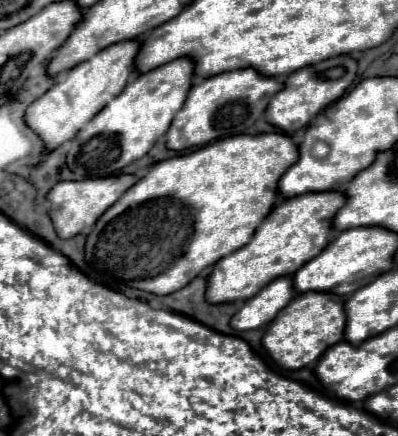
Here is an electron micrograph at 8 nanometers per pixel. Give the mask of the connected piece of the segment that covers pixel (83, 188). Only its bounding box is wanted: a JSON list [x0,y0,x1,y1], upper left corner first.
[49,174,137,238]

